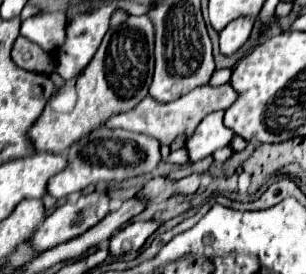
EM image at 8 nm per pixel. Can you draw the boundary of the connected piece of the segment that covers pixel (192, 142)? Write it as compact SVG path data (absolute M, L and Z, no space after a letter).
M225 111L209 113L199 123L199 127L195 129L195 135L187 141L189 159L193 163L201 161L201 159L205 159L209 155L213 155L217 149L223 149L223 147L231 145L233 137L235 137L235 131L231 131L229 127L225 127L223 115L225 115Z

